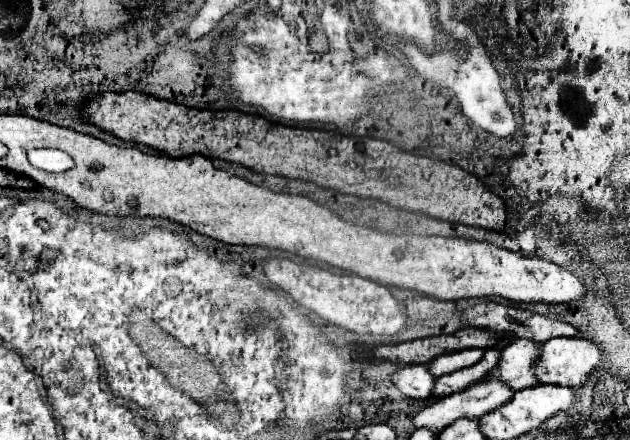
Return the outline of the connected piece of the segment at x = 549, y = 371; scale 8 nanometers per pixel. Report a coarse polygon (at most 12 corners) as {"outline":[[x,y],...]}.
{"outline":[[584,338],[542,344],[544,384],[584,386],[602,350]]}

